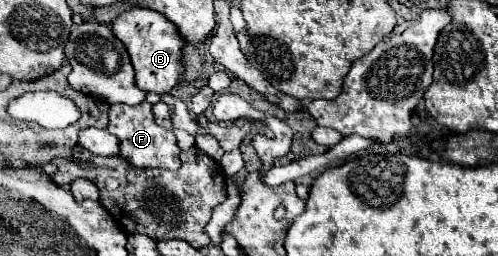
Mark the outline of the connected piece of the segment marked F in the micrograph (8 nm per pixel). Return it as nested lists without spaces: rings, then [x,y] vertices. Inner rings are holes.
[[[142,102],[138,106],[112,104],[106,130],[120,140],[120,156],[128,158],[128,162],[132,162],[132,166],[136,166],[136,168],[170,168],[170,170],[180,168],[180,158],[178,158],[180,150],[176,146],[176,136],[154,122],[152,106],[148,102]]]

